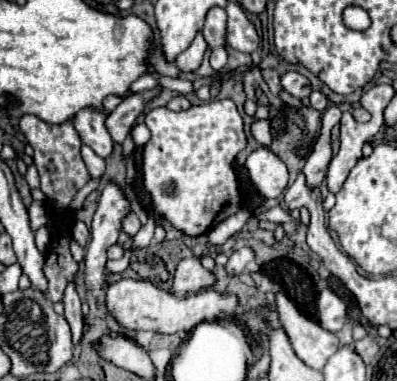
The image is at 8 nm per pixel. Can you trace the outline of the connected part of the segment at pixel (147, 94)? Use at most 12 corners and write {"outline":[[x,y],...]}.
{"outline":[[160,87],[124,99],[108,117],[106,129],[122,143],[144,103]]}

